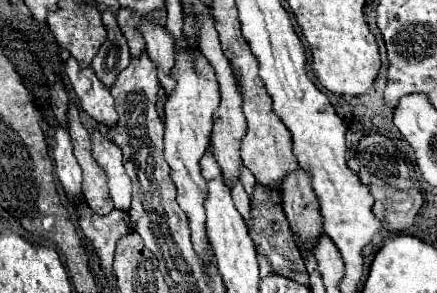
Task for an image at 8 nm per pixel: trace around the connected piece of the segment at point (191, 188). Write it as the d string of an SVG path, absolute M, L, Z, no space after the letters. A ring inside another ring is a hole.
M181 50L177 54L177 64L171 70L173 78L177 80L175 90L167 96L165 102L165 160L171 164L171 178L177 186L177 202L181 210L189 218L191 228L191 242L199 256L199 260L207 266L209 264L209 240L205 232L205 196L207 196L207 184L201 176L199 160L209 148L209 136L213 128L213 112L219 106L219 84L215 80L215 72L211 64L205 60L201 52L193 54L189 50Z

